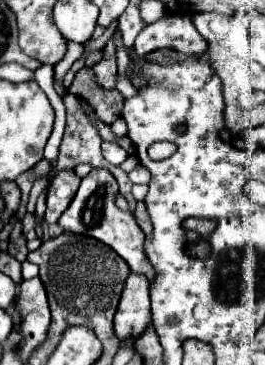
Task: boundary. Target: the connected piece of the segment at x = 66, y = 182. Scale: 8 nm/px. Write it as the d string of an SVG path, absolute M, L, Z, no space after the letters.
M63 169L51 179L51 187L47 193L47 213L45 221L47 223L57 223L67 205L73 201L77 187L79 187L79 177L75 175L75 169Z

